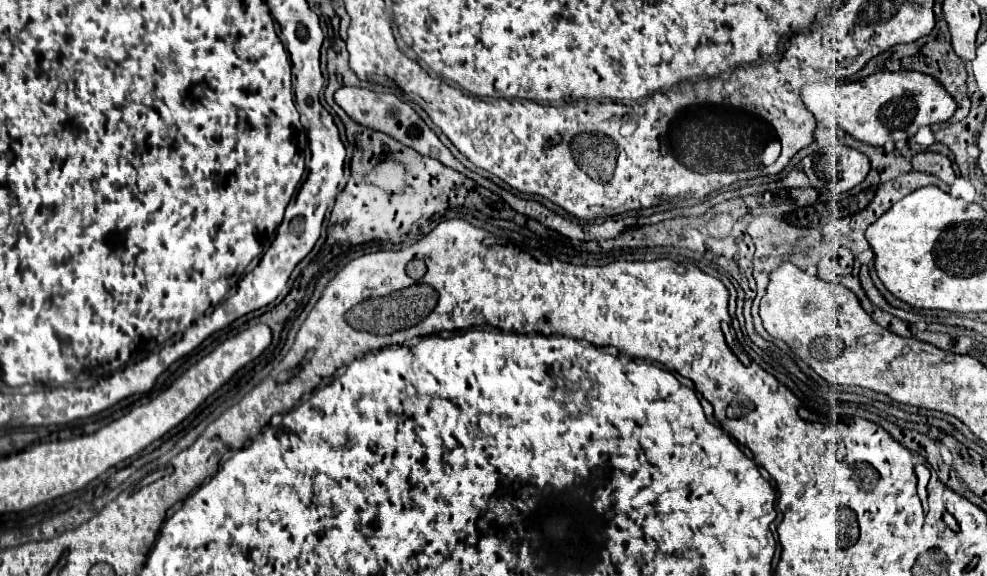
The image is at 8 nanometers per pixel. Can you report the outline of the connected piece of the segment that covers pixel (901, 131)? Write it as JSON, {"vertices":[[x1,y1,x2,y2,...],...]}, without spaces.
{"vertices":[[880,71,842,85,816,81,802,89,802,101,814,115,816,123,824,127,838,125,856,141,872,147,912,139,920,127,944,123,956,111,954,97,938,83,938,79,918,71]]}

